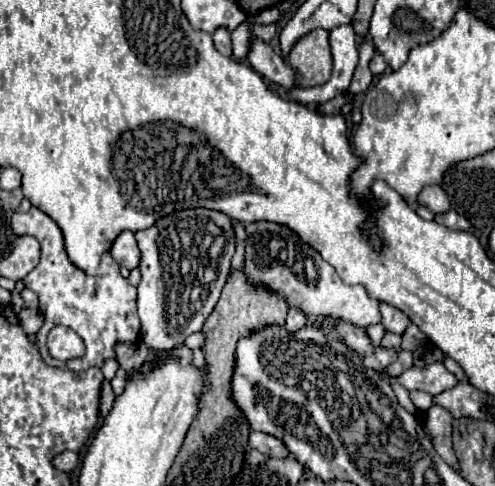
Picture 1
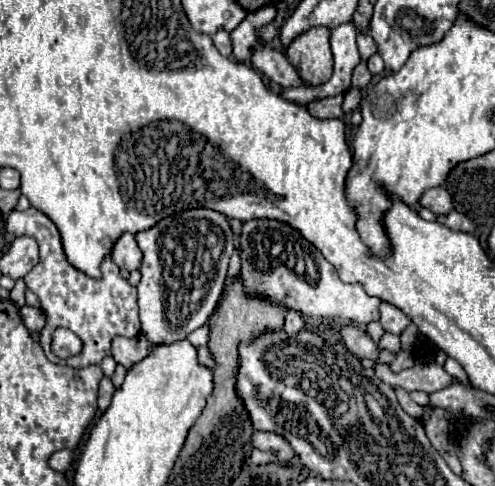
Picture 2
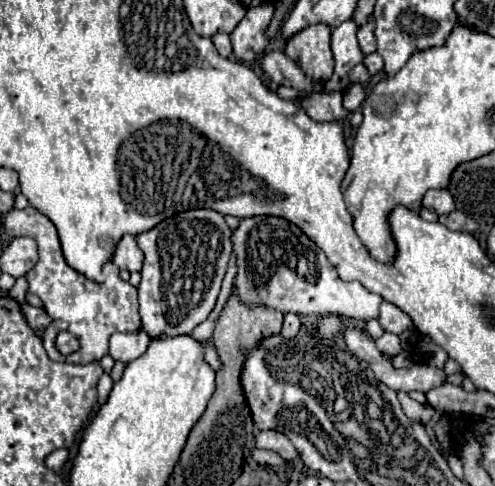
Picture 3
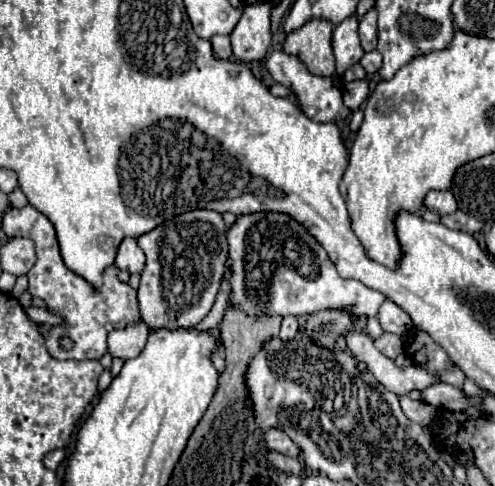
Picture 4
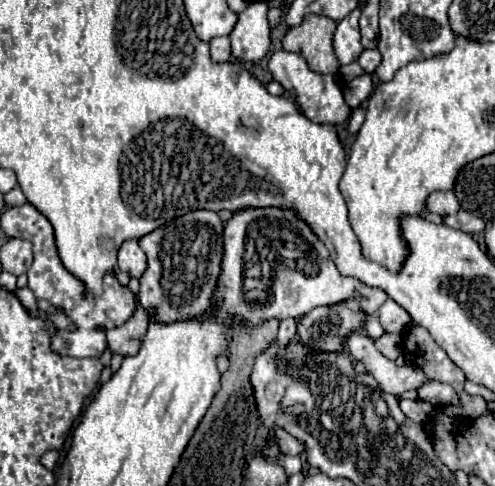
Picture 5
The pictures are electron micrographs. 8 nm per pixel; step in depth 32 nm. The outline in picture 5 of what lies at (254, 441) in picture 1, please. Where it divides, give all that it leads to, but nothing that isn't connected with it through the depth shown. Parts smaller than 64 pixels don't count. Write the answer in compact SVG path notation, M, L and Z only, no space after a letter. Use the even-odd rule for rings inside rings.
M274 428L272 434L278 438L278 444L280 444L280 452L282 454L288 454L288 456L296 456L296 454L302 454L304 452L304 442L294 438L292 434L288 434L284 428Z

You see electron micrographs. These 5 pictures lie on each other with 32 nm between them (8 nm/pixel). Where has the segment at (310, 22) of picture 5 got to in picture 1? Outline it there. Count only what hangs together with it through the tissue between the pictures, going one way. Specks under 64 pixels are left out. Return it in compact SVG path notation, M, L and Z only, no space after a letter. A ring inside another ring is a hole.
M316 28L304 34L288 54L290 66L296 70L296 86L320 86L330 80L332 54L328 46L328 30Z

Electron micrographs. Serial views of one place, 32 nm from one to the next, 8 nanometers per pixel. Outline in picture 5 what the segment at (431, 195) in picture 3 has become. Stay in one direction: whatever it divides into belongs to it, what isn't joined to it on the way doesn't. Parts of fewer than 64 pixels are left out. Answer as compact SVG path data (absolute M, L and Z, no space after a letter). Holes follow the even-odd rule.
M432 192L428 198L428 212L436 212L440 216L456 214L460 210L460 202L454 192Z

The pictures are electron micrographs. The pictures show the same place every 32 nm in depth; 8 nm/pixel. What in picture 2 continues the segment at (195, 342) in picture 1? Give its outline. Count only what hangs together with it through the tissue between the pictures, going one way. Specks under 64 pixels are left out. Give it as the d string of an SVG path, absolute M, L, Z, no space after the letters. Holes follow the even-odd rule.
M205 323L202 327L196 328L188 340L192 340L192 344L196 344L196 348L207 346L209 340L209 332L209 325Z

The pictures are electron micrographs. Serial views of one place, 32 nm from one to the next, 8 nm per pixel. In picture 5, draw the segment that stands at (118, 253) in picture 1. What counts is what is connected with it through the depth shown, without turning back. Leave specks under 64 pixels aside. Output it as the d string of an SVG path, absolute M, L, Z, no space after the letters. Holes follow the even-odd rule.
M126 240L118 252L118 268L128 272L132 278L140 278L146 270L146 254L136 240Z

